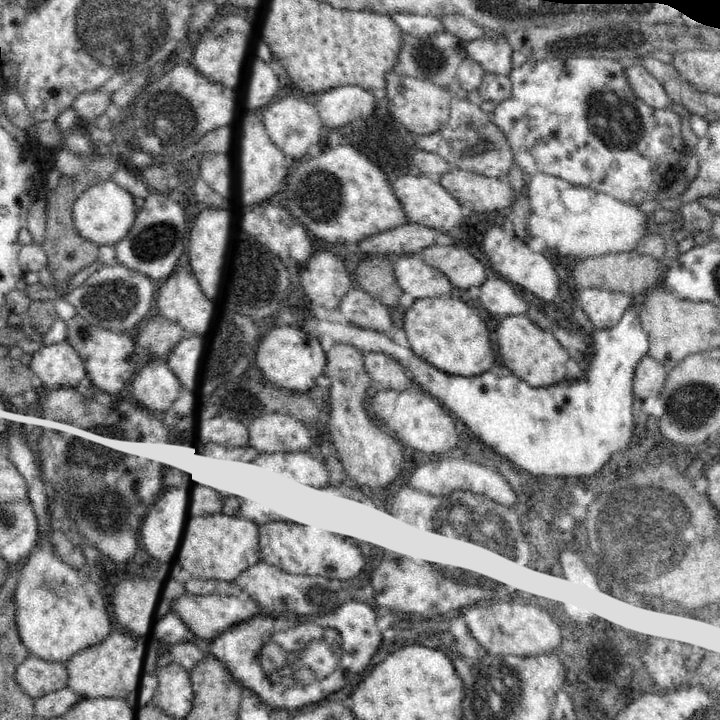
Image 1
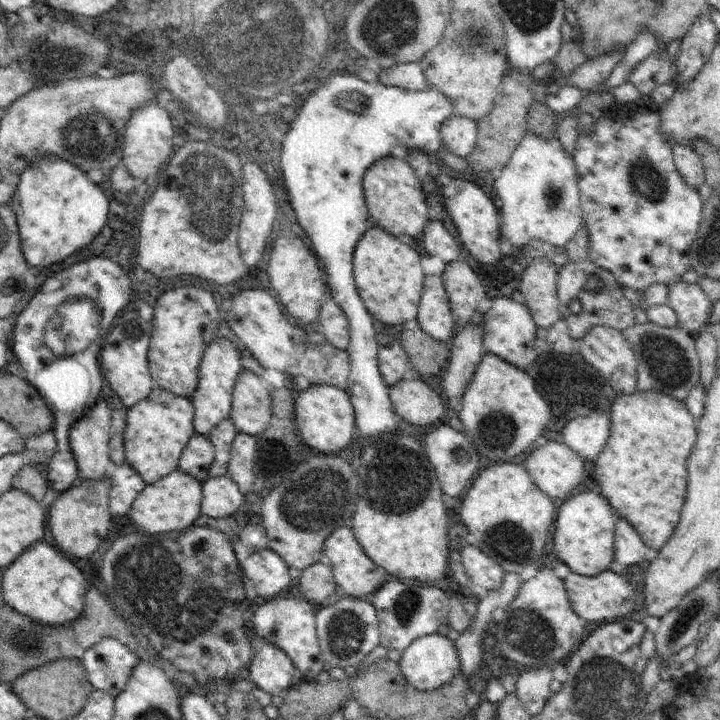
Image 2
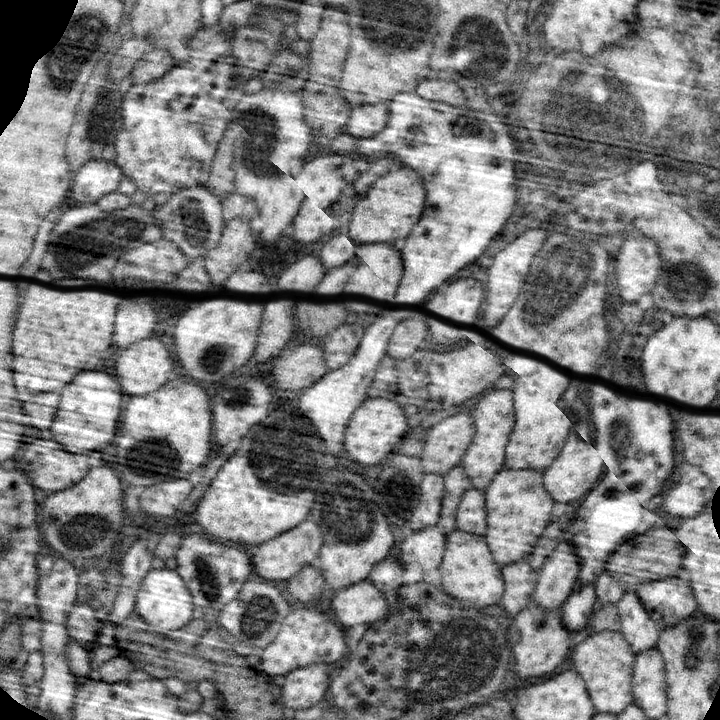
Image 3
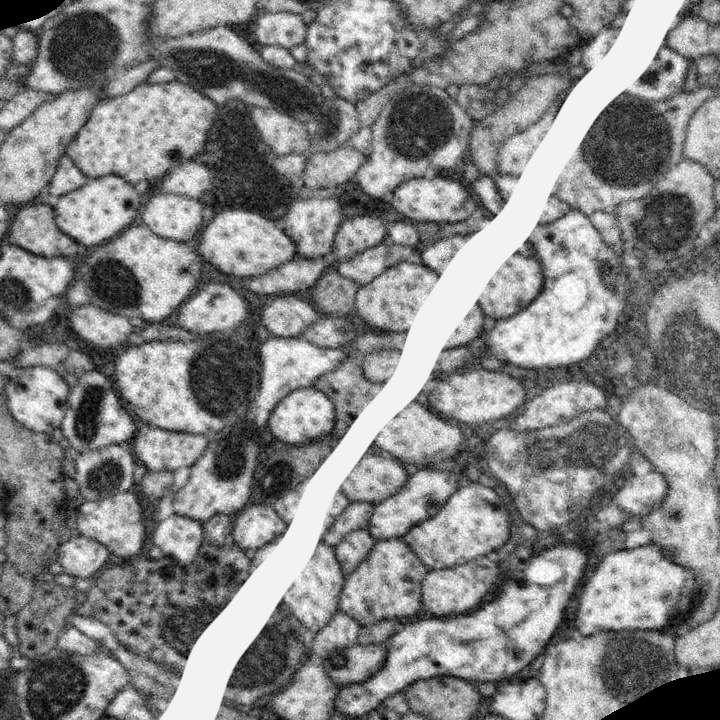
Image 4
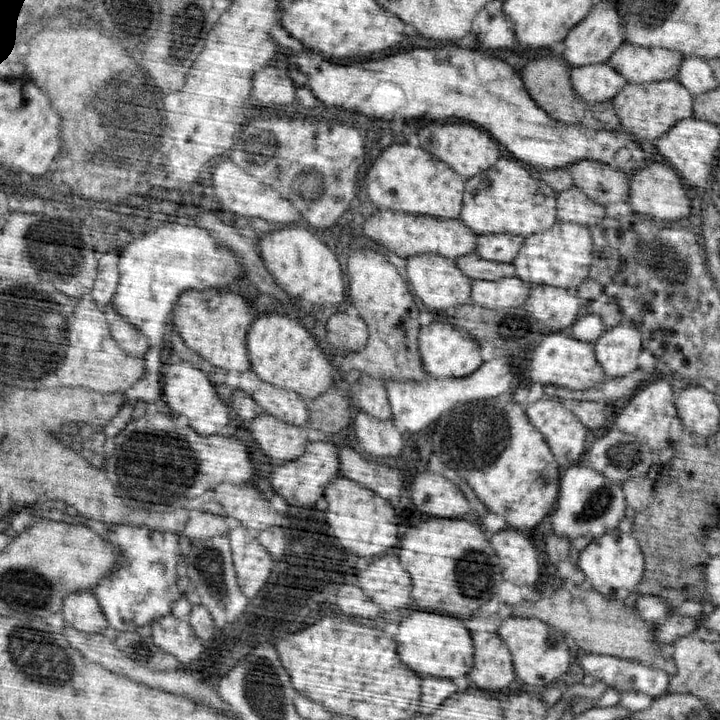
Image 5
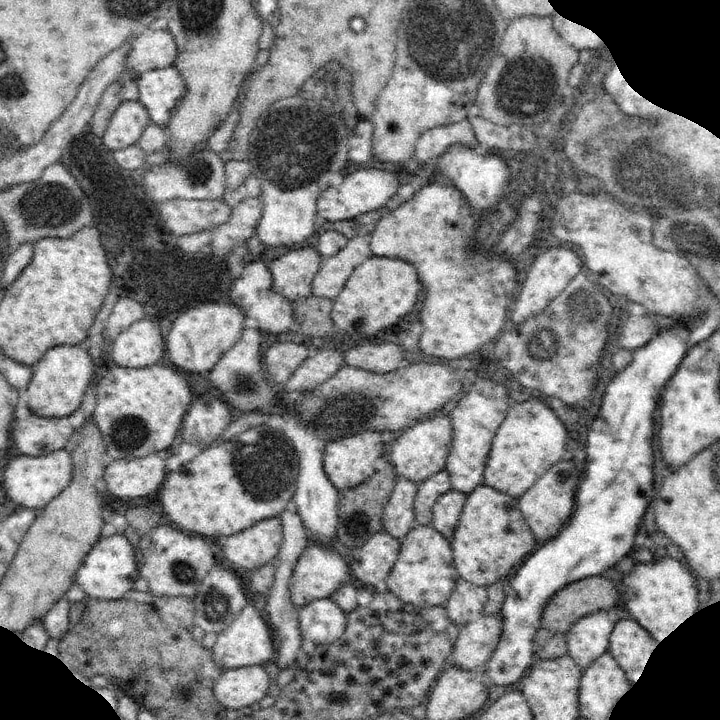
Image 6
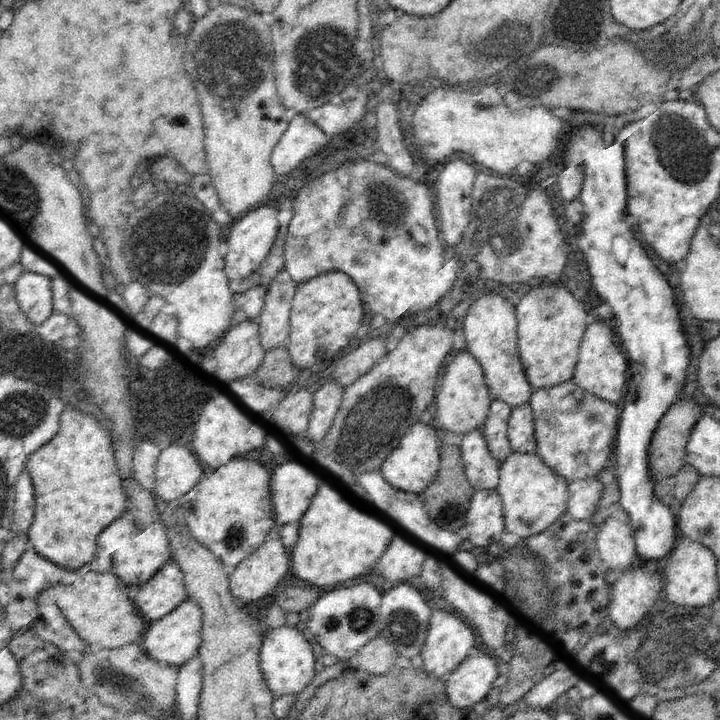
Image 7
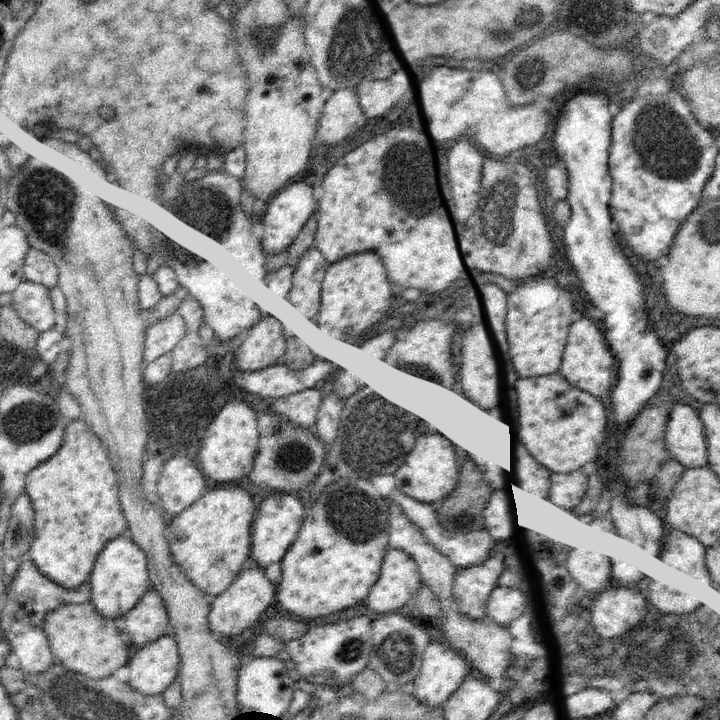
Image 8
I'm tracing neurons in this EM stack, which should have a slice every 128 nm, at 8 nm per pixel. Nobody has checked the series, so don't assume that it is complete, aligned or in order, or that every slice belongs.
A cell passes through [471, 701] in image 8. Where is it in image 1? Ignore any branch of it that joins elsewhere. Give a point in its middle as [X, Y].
[55, 366]

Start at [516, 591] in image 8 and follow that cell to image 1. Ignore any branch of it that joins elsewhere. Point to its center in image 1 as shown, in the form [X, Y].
[157, 391]

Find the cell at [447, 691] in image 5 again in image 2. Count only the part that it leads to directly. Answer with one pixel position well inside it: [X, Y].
[629, 550]

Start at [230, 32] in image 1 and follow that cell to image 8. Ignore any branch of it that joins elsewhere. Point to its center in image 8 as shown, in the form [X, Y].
[145, 622]

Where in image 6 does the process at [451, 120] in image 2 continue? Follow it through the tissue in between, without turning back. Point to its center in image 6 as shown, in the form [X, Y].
[434, 144]

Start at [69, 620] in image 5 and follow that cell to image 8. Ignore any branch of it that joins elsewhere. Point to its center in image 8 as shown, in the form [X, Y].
[0, 271]

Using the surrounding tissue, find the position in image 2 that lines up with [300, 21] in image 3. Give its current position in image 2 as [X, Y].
[557, 86]

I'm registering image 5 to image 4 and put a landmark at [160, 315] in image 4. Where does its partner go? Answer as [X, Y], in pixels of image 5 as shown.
[464, 524]

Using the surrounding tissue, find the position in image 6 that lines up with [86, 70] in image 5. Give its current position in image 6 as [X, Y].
[697, 147]

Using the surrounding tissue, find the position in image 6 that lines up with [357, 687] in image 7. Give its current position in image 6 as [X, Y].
[145, 628]

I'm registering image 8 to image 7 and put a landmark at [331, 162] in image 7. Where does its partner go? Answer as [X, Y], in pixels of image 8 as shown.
[364, 136]

